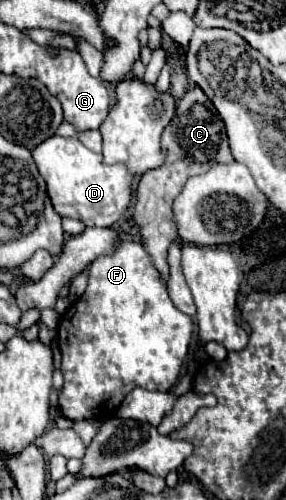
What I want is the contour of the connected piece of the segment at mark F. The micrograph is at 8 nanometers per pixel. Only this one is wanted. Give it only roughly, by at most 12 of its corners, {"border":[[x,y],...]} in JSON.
{"border":[[141,242],[59,322],[61,414],[171,390],[193,338]]}

